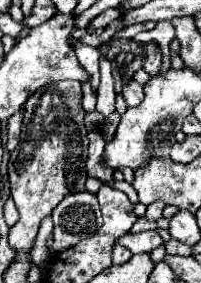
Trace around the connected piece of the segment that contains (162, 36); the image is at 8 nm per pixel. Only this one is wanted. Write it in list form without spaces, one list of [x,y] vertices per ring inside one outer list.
[[[162,21],[162,23],[158,23],[154,29],[141,32],[132,40],[137,43],[145,44],[145,38],[158,41],[162,53],[166,55],[166,67],[162,67],[162,73],[168,71],[168,69],[170,69],[170,41],[174,39],[174,27],[172,27],[172,23],[170,23],[170,21]]]

